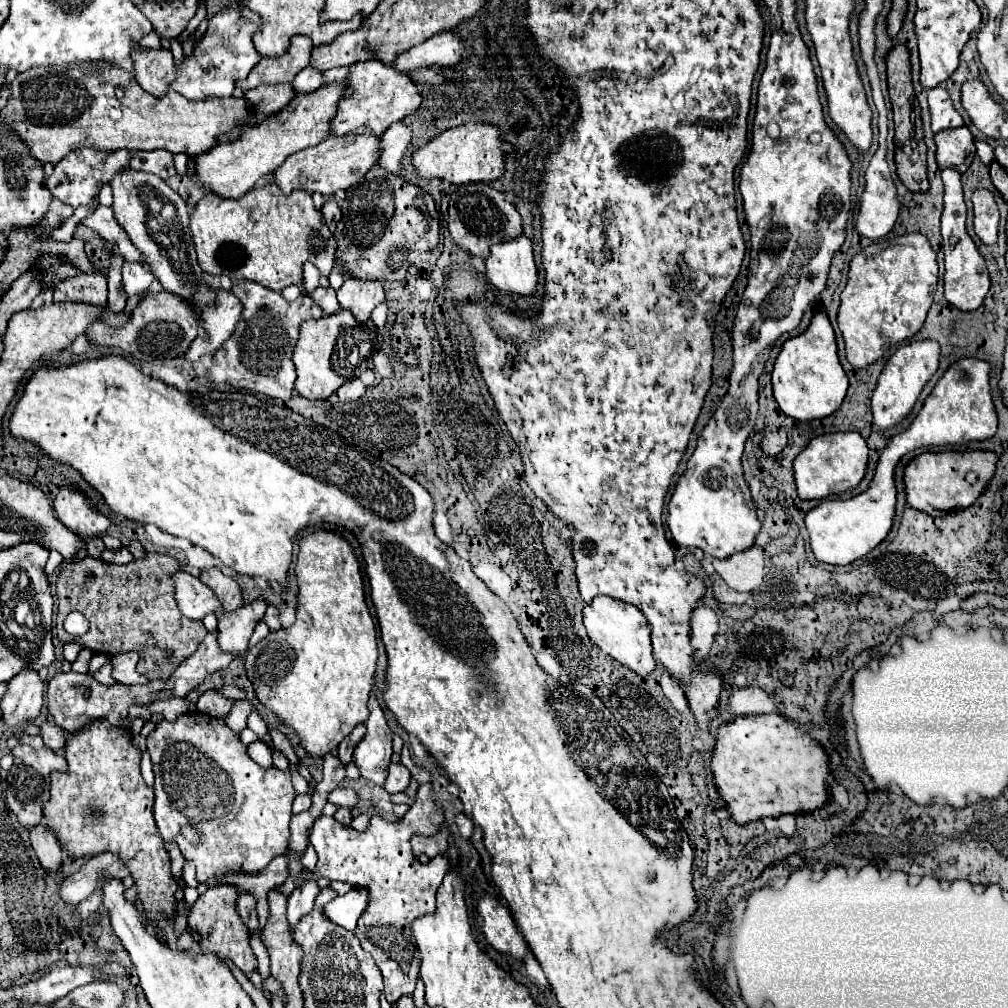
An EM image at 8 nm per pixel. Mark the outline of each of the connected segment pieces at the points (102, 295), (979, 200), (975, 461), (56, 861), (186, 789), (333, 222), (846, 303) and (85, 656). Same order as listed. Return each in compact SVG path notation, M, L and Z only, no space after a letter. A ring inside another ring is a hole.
M95 270L93 274L77 272L65 282L57 284L55 298L57 302L87 302L87 304L107 304L107 276L105 270Z
M975 190L971 200L975 208L975 234L981 238L981 242L995 244L999 210L997 210L993 194L989 190Z
M949 450L937 454L919 454L905 468L907 502L911 508L927 512L931 516L943 516L951 510L969 508L985 492L987 484L995 474L997 462L999 462L997 454L983 450L967 450L967 452ZM971 470L979 474L979 480L975 484L967 484L965 480L965 474Z
M45 822L37 824L37 828L31 828L29 834L31 834L31 846L41 866L45 870L57 870L63 860L61 842L57 842L57 834L53 834L53 830L49 830Z
M187 712L187 714L181 714L175 722L167 722L167 720L161 720L157 724L157 728L147 736L147 752L151 754L151 762L153 762L153 772L155 772L155 806L153 806L153 812L155 812L155 822L157 822L157 828L163 836L163 840L167 842L175 842L183 854L185 860L193 862L195 864L195 870L197 870L197 882L205 882L209 876L213 876L215 872L223 870L223 868L229 868L229 870L261 870L269 864L269 860L273 860L277 854L283 854L289 846L289 820L291 820L291 804L297 796L295 788L293 788L293 782L291 782L291 774L293 770L287 768L287 770L279 770L275 766L271 768L261 768L257 762L253 762L247 752L245 752L245 744L241 742L239 734L233 732L225 720L217 720L217 718L211 718L207 714L201 714L201 712ZM183 826L189 826L189 828L195 828L203 834L203 842L201 844L191 844L183 838L181 834L181 828Z
M329 198L329 200L323 204L321 212L323 212L323 218L325 218L327 226L333 230L333 228L337 226L337 220L341 220L341 210L339 210L337 202L335 202L333 198Z
M919 232L873 242L853 256L837 314L851 366L865 368L879 360L889 346L919 332L933 304L933 290L937 288L939 266L935 258L933 246Z
M83 648L81 654L77 656L77 660L72 663L71 670L74 672L87 672L93 654L95 654L95 652L89 652L89 648Z

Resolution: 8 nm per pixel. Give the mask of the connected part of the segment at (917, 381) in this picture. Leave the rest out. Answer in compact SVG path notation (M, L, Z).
M917 340L917 342L901 346L887 360L887 364L877 380L877 388L871 396L871 410L873 410L875 426L879 430L887 430L887 428L893 428L895 424L899 424L901 420L905 420L905 416L913 410L923 386L935 374L937 368L939 368L939 344L937 342Z

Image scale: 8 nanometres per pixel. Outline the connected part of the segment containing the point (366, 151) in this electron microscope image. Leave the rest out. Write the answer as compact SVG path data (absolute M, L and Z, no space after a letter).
M369 128L349 132L347 136L329 136L329 140L323 140L321 144L313 148L305 148L293 156L289 156L283 166L279 166L273 172L273 182L283 190L291 192L295 188L301 188L305 192L321 192L325 196L335 194L337 190L345 190L365 178L365 172L369 172L375 162L379 162L381 156L381 138L373 136Z

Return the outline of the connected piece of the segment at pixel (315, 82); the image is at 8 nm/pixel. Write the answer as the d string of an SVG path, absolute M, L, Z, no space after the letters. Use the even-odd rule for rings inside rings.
M307 66L295 76L293 90L297 90L299 94L309 94L309 92L317 90L321 84L323 84L323 72L313 66Z

